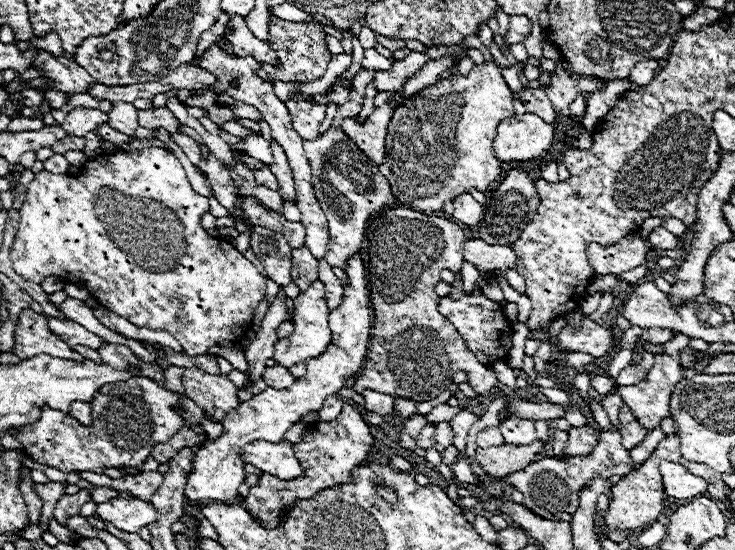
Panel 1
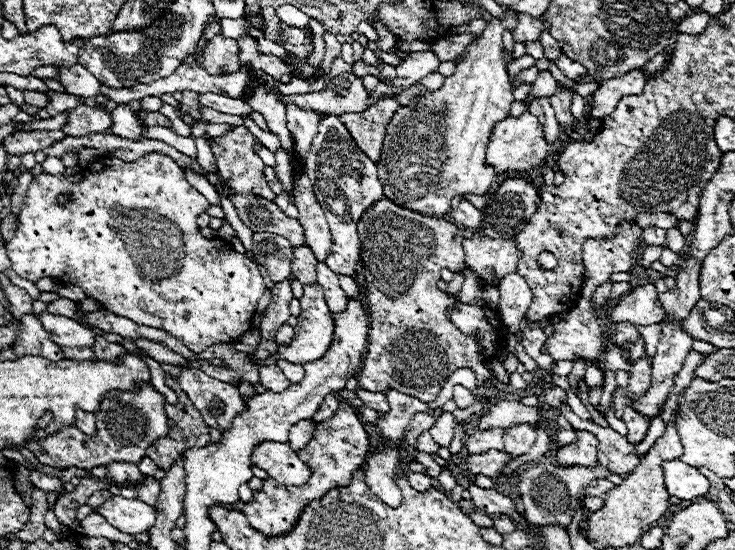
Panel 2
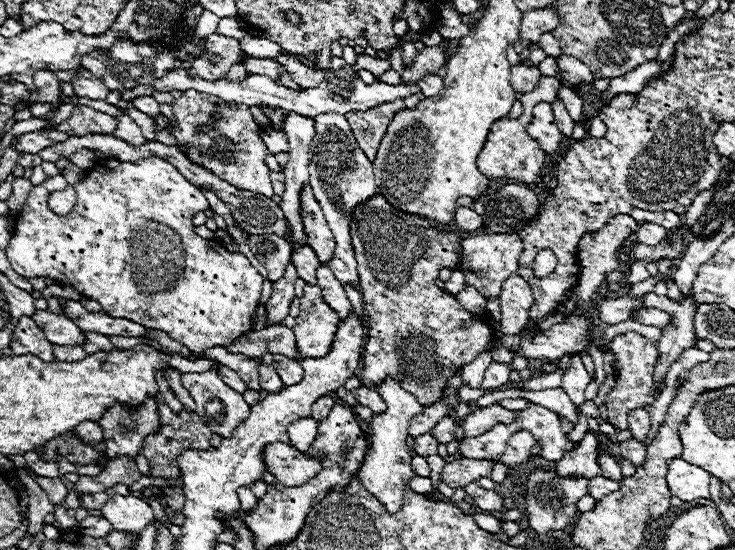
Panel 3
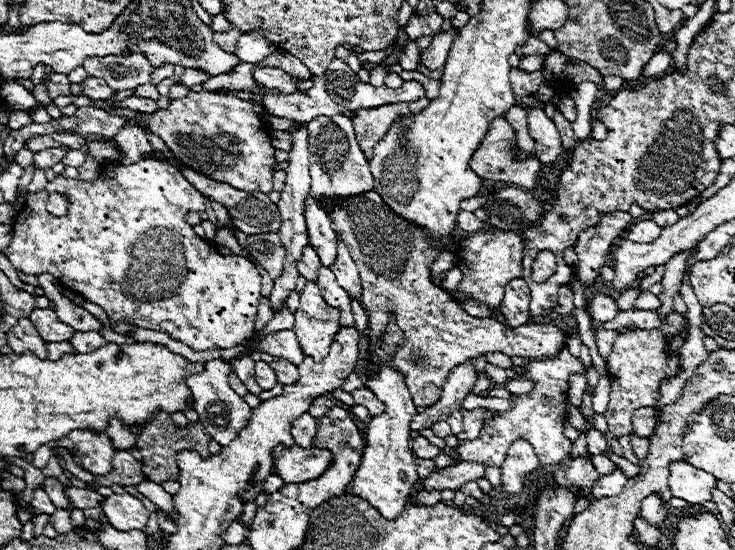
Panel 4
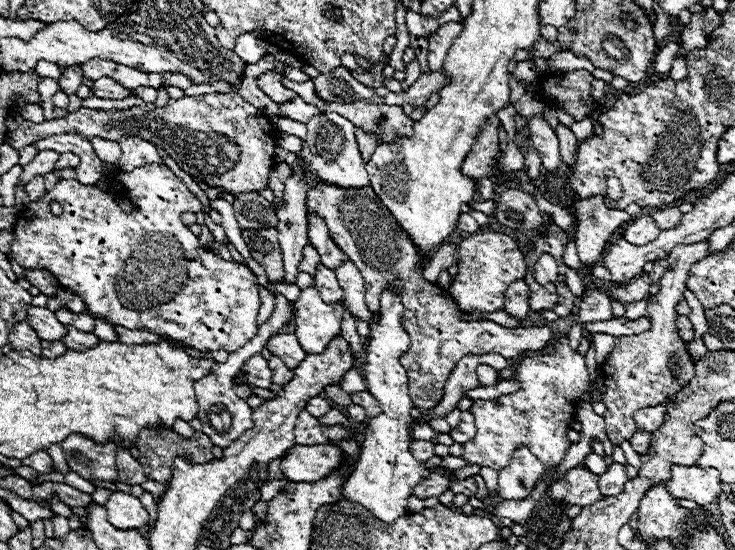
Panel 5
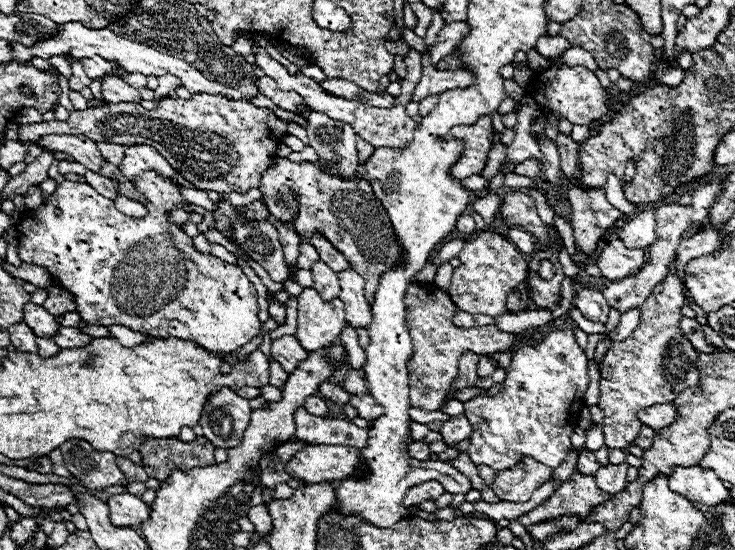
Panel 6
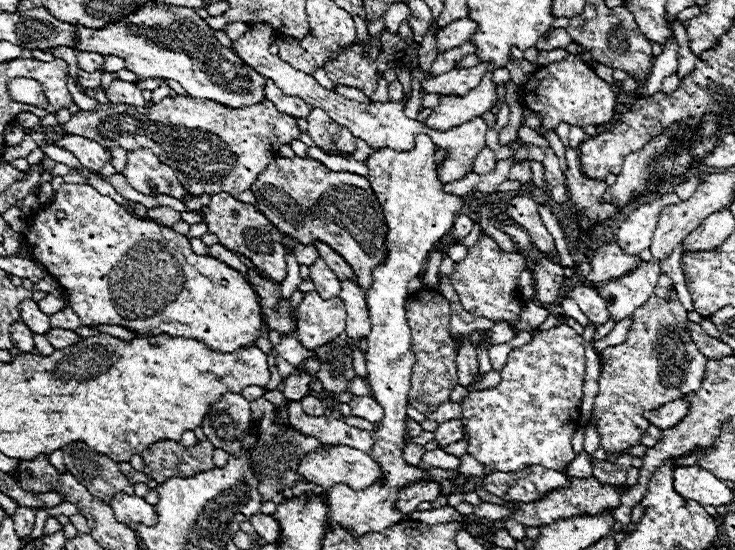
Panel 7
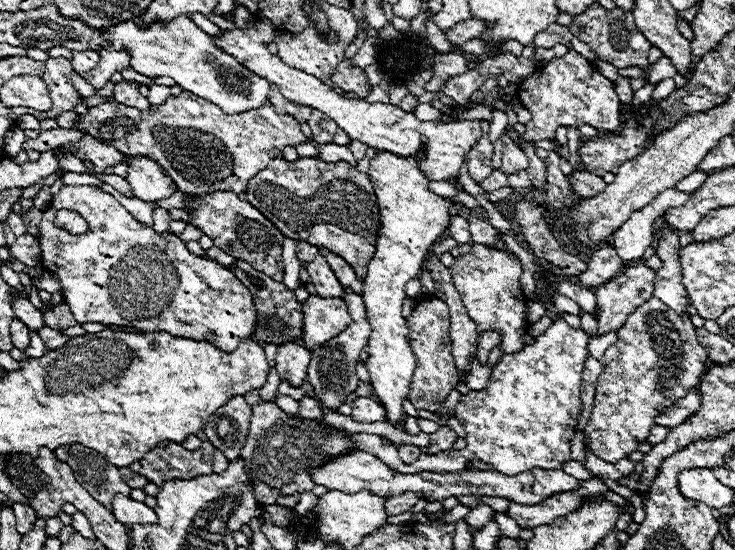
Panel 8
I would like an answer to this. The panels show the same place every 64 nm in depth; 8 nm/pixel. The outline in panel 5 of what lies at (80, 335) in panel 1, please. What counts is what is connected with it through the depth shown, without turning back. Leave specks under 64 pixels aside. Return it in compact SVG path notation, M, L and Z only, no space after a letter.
M30 306L26 322L34 328L38 338L42 338L42 340L62 340L62 334L66 332L64 324L60 324L56 320L56 314L50 312L48 308Z

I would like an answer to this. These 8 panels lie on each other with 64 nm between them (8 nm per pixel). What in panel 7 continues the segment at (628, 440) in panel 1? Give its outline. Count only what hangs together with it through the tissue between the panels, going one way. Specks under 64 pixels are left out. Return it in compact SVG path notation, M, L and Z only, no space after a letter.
M680 398L676 402L670 402L670 404L658 408L654 414L646 414L646 418L650 420L650 424L658 426L660 430L666 430L666 428L676 426L688 414L688 408L690 408L690 402Z

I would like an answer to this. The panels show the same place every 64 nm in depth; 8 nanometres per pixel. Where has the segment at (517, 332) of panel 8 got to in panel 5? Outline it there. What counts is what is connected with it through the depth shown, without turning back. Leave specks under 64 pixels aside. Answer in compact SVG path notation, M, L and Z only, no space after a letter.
M474 232L458 244L458 274L447 292L462 312L496 312L504 310L504 292L516 280L526 276L524 254L516 240L500 232Z

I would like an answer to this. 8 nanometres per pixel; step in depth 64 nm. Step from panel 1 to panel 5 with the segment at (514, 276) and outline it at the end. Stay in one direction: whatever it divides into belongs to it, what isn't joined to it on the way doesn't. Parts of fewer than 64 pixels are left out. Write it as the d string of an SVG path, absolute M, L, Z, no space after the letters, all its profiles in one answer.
M518 280L514 284L510 284L510 288L506 290L506 300L504 300L504 312L518 318L518 320L524 320L530 312L530 306L528 306L528 286L524 280Z

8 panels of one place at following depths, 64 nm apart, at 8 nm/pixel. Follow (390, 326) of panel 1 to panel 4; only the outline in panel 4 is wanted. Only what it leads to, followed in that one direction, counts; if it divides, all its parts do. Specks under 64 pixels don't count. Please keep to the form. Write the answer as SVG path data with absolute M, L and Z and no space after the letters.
M374 190L352 198L334 198L332 202L324 200L318 204L326 210L334 234L346 244L350 256L358 264L362 278L362 302L370 320L370 352L378 346L378 336L382 332L382 310L392 308L398 316L396 324L404 332L406 342L394 354L392 364L396 370L406 374L406 386L416 406L426 408L436 404L450 370L462 364L466 358L488 352L502 352L510 358L542 358L558 354L558 350L566 346L566 334L558 328L550 328L550 324L506 328L492 318L474 318L466 314L454 296L436 286L430 278L430 264L444 248L456 250L456 244L448 242L446 246L434 246L424 230L396 216Z

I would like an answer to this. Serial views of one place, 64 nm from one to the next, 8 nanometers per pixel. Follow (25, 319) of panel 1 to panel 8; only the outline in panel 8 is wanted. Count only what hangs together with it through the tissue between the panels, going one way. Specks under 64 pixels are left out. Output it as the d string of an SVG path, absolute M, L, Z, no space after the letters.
M14 318L14 322L10 322L10 336L12 336L12 342L14 342L14 346L18 350L28 348L28 344L30 344L30 330L16 318Z

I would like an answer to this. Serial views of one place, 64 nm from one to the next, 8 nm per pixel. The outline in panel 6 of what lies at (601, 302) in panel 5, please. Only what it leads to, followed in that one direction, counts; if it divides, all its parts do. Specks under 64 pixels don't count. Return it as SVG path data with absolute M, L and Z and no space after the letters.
M580 288L574 296L574 306L580 308L582 316L592 322L606 322L610 306L600 290L596 288Z

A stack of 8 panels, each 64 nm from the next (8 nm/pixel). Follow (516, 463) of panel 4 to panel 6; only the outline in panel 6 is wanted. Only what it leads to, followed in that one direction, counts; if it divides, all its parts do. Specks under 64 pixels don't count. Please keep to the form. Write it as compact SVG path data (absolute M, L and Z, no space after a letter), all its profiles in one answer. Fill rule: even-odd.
M526 458L526 462L522 462L522 466L516 466L514 470L496 472L490 488L500 500L526 502L530 500L532 492L552 476L554 474L548 466L538 466L538 462L530 462L530 458ZM510 498L516 498L516 500L510 500Z

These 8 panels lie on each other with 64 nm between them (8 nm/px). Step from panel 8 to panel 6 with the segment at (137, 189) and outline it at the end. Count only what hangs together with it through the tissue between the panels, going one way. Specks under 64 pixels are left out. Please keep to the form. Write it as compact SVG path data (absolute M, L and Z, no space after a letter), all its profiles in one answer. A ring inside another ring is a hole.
M126 146L124 148L124 162L120 166L120 172L128 180L134 180L138 174L142 174L146 170L154 170L162 178L170 178L176 186L180 186L172 166L156 150L152 150L150 146ZM180 186L180 194L182 194L182 198L184 198L186 202L190 202L190 204L202 206L202 208L206 208L206 210L214 210L214 202L208 200L208 196L206 196L204 190L192 190L192 188L188 190L188 188Z

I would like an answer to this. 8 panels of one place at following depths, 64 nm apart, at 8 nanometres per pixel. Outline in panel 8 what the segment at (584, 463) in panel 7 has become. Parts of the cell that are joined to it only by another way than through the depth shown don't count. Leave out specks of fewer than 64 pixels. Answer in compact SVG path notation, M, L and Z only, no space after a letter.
M568 460L566 464L562 464L562 470L564 470L566 474L578 478L578 480L586 480L586 478L592 476L592 474L590 474L590 472L580 464L580 462L576 462L576 460Z

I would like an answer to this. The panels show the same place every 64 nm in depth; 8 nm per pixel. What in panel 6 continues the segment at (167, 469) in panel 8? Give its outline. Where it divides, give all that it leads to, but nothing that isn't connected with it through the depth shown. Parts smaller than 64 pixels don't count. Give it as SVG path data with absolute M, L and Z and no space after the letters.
M198 436L186 444L178 438L152 438L142 444L142 466L150 478L164 482L176 468L204 468L214 464L214 446L208 438Z

